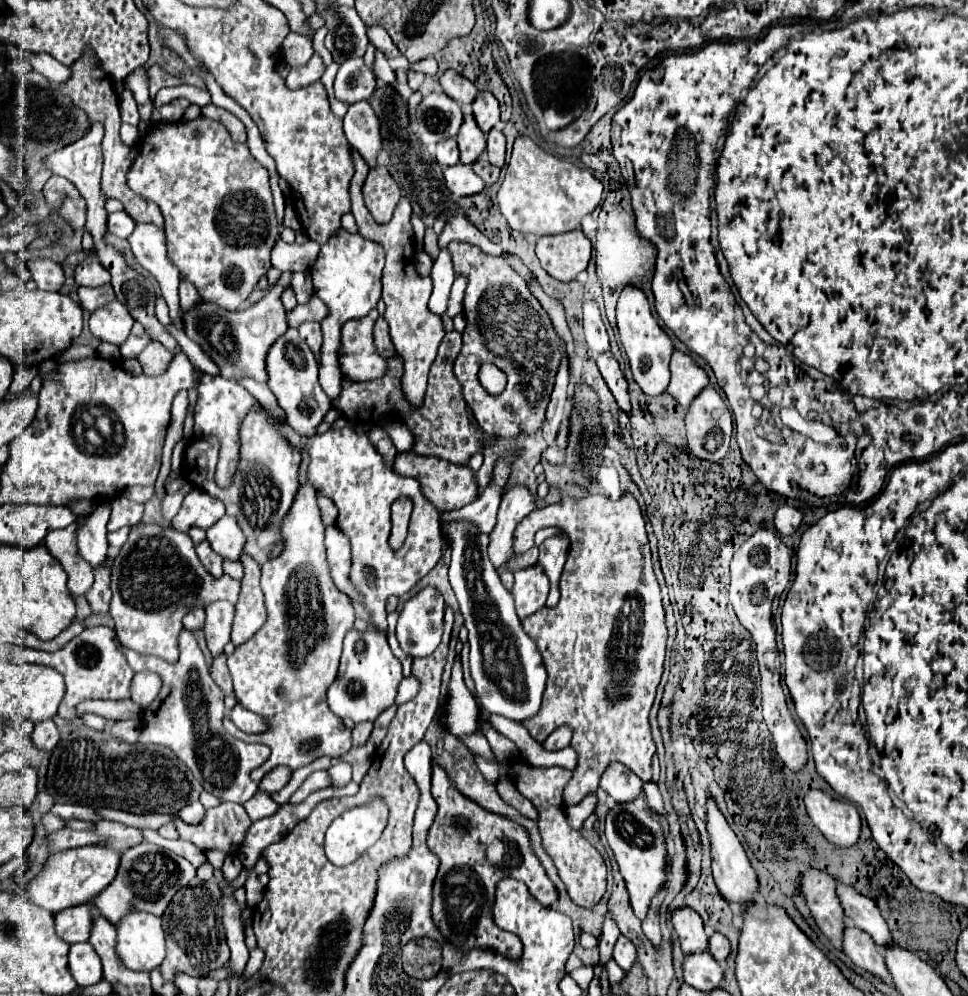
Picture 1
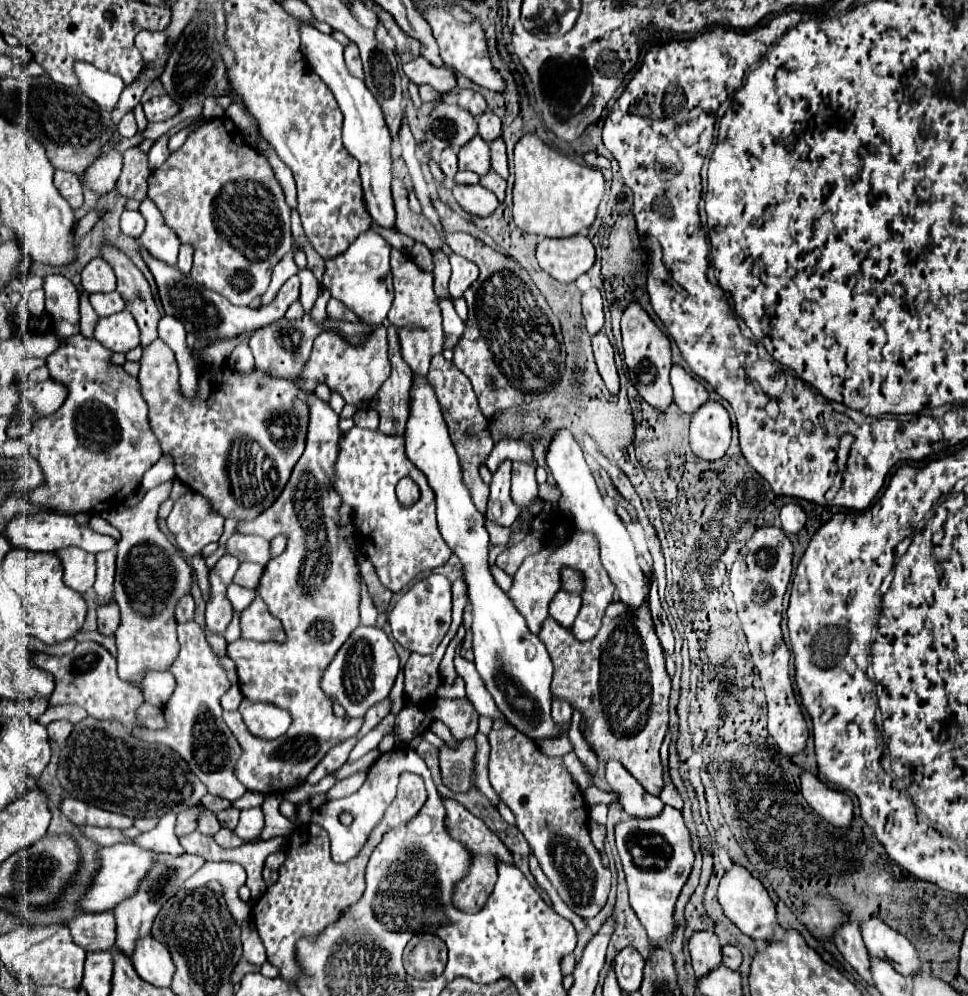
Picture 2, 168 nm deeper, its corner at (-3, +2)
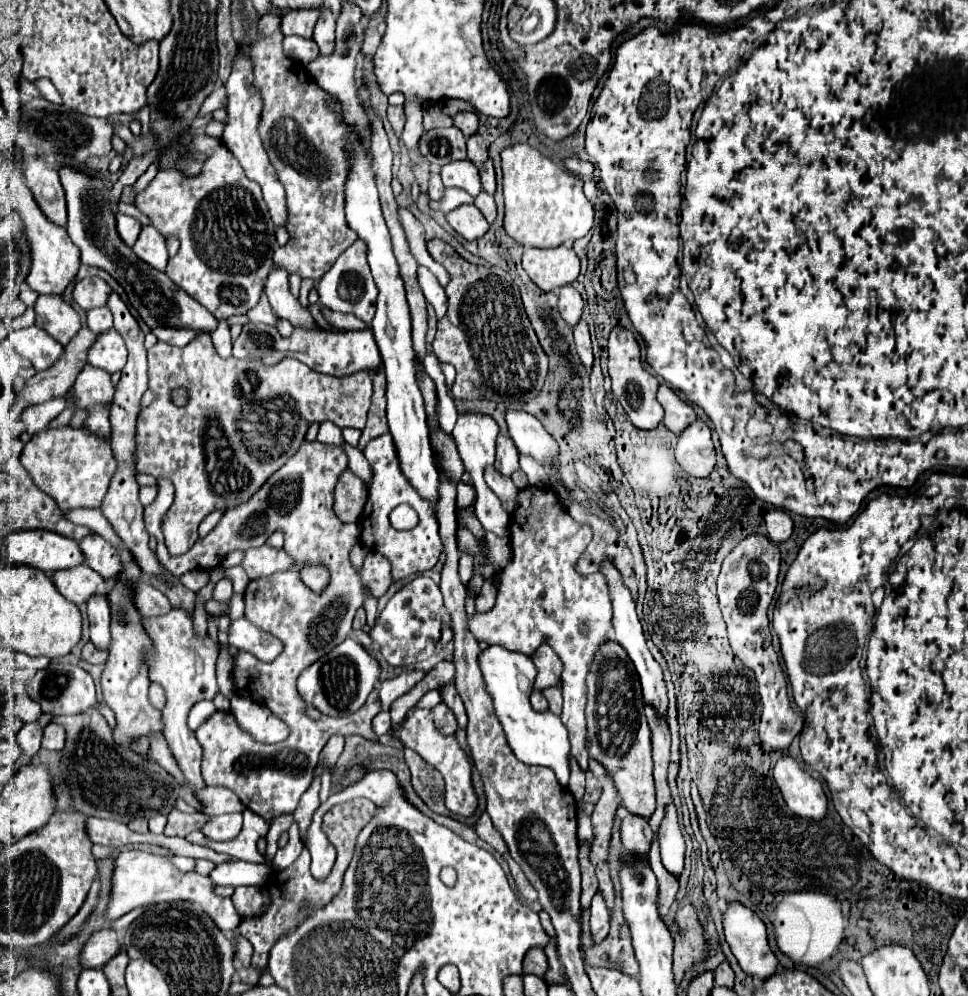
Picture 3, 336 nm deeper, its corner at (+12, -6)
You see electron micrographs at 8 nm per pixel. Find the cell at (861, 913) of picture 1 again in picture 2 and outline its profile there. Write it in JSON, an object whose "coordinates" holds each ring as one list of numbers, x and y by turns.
{"coordinates":[[871,918,871,920,863,920,859,926,869,954,891,962,893,968,903,976,909,976,921,970,917,948,905,936,889,928,883,920]]}

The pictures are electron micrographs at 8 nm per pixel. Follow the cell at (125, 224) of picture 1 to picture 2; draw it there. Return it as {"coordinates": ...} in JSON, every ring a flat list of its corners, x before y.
{"coordinates":[[123,210,123,214,121,214,121,230,123,230,123,234,127,234,127,236,139,238,141,232,145,230,145,218,141,216,141,212]]}

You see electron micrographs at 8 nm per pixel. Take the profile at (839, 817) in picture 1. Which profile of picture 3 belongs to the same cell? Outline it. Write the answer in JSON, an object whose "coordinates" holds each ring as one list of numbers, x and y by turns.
{"coordinates":[[782,756,774,766,774,780,786,806,808,820,822,820,826,814,826,794,820,780,804,772,792,756]]}

